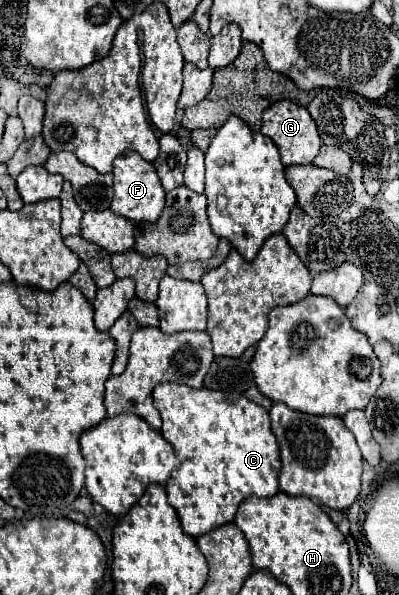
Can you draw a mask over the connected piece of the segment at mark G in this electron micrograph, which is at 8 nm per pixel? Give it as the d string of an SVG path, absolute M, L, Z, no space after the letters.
M279 100L263 112L261 132L277 144L277 148L281 152L281 162L285 166L311 164L313 158L319 154L319 148L321 148L321 138L319 138L315 120L309 116L309 112L303 106L297 106L289 100Z

